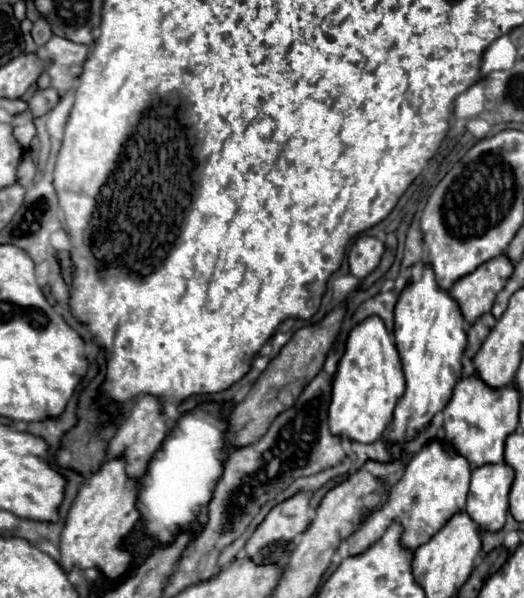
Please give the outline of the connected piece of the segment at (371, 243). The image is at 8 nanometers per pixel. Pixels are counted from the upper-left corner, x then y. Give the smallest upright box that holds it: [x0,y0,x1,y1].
[347,236,383,278]

